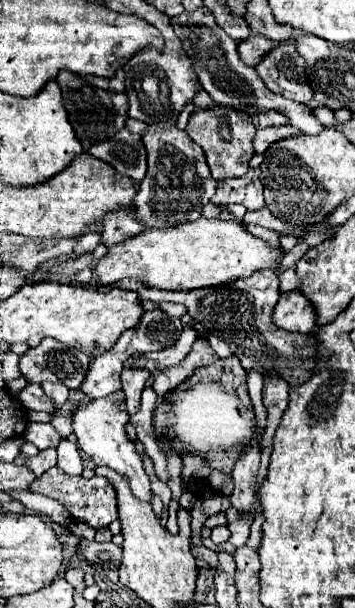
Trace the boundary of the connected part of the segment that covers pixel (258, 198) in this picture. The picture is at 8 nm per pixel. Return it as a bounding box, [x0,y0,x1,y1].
[212,169,266,211]

